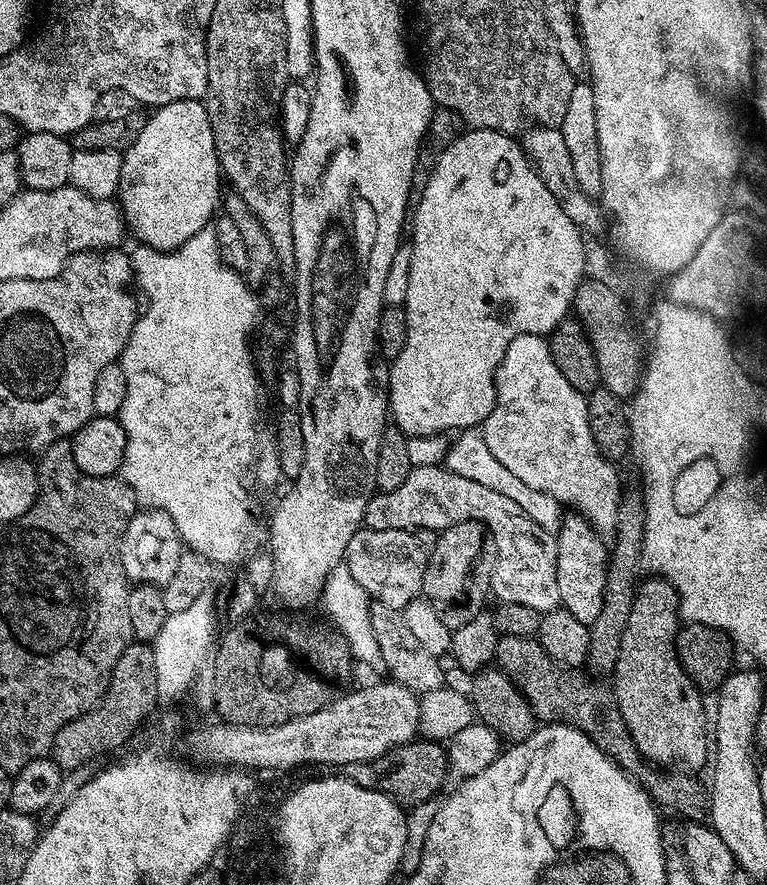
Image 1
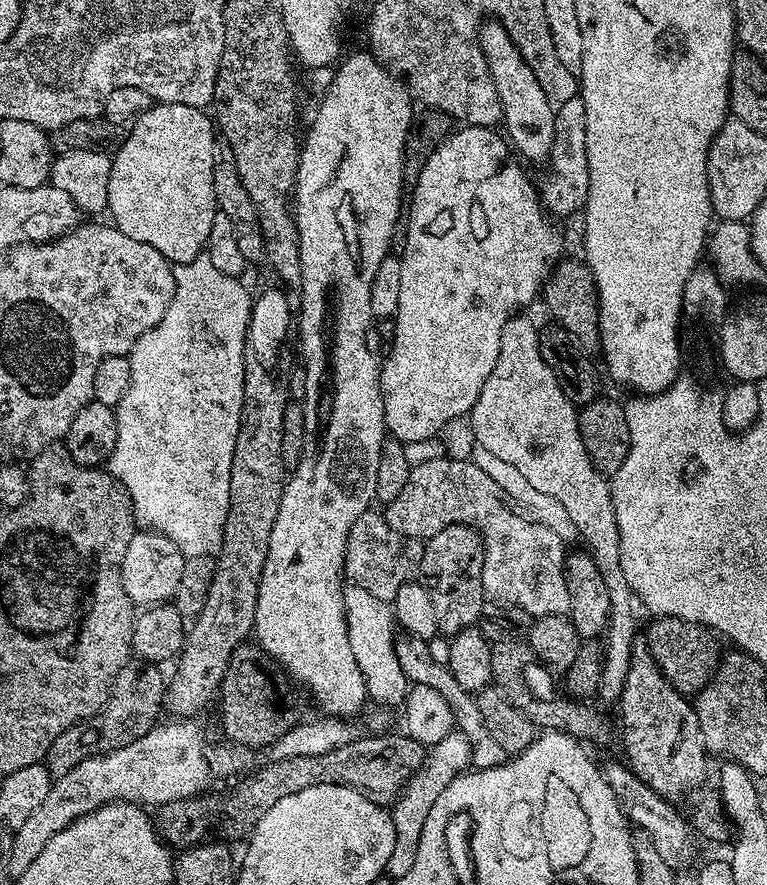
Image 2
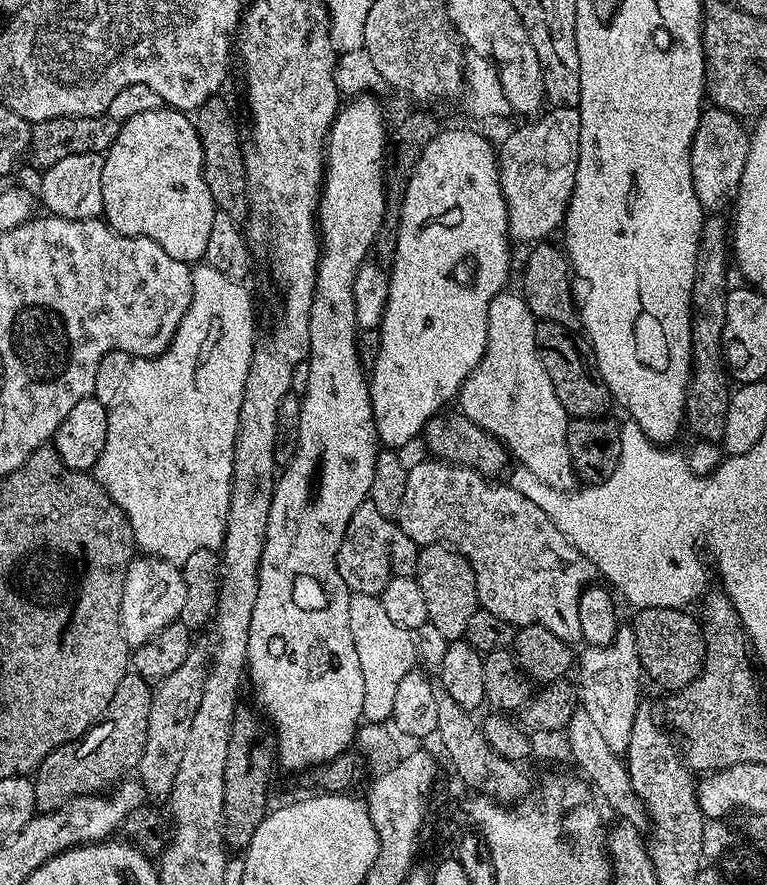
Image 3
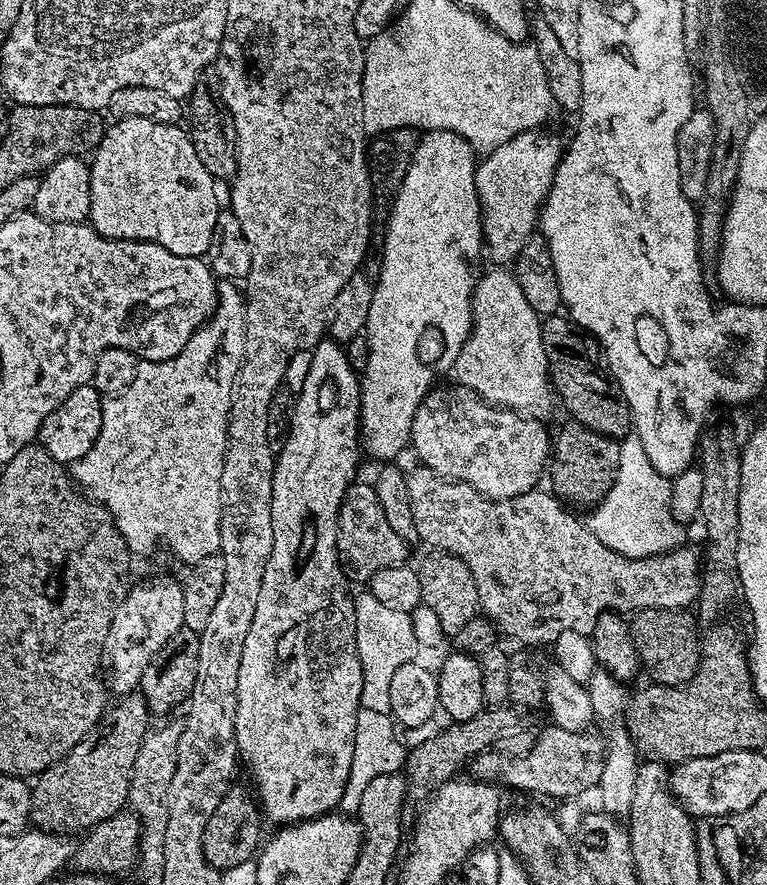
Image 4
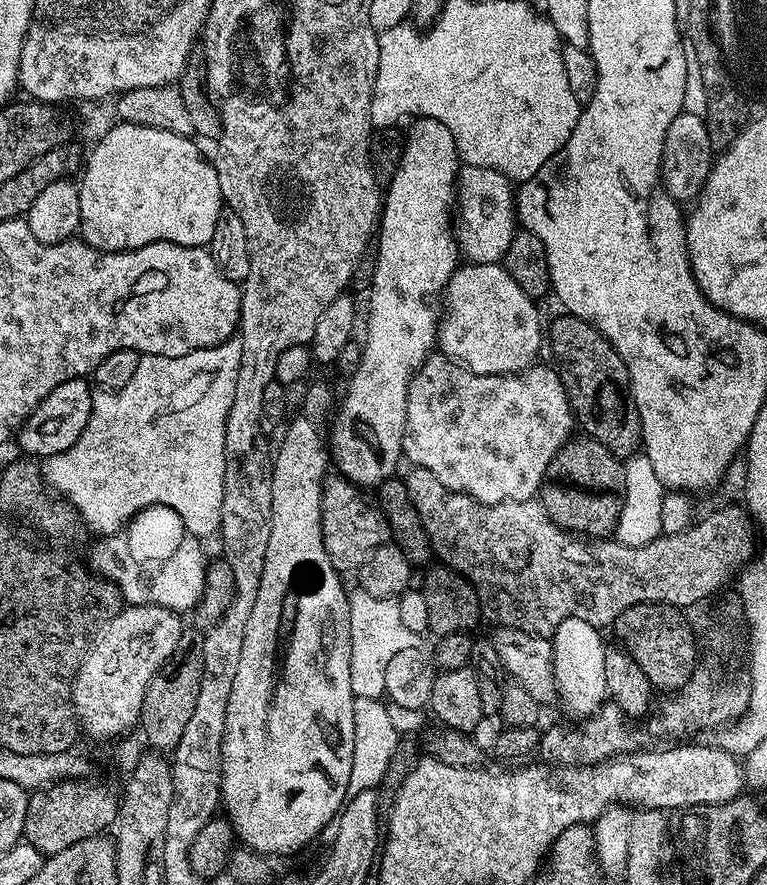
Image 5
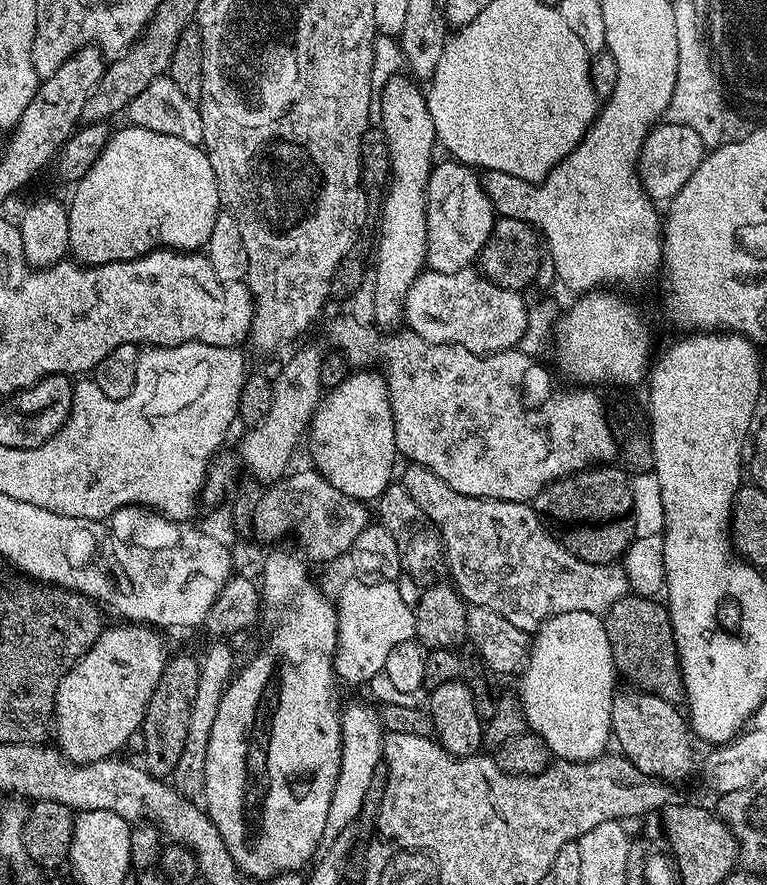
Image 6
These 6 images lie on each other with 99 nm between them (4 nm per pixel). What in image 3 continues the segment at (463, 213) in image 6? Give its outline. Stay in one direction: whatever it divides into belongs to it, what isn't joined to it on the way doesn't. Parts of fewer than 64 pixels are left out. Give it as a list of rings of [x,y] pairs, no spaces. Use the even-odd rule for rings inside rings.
[[[549,107],[543,114],[537,115],[531,122],[524,122],[521,128],[516,128],[501,144],[498,144],[498,163],[500,166],[500,185],[502,194],[508,203],[508,235],[513,241],[520,244],[535,245],[537,242],[544,242],[549,239],[552,231],[559,229],[564,222],[564,215],[568,209],[568,203],[574,190],[576,171],[578,170],[578,154],[580,153],[580,109],[579,108],[557,108]]]

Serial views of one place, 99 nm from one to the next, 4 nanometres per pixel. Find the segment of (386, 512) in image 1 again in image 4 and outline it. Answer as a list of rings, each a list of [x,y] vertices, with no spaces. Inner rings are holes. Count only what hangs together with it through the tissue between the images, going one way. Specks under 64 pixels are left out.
[[[420,467],[418,470],[407,473],[408,478],[408,489],[410,490],[410,514],[414,514],[414,526],[416,527],[417,537],[422,541],[425,540],[429,545],[429,549],[435,550],[437,552],[449,552],[454,554],[458,558],[462,558],[462,562],[466,562],[466,566],[470,566],[470,574],[474,574],[474,586],[478,586],[478,598],[480,599],[480,607],[482,609],[483,615],[487,616],[493,624],[496,625],[497,629],[501,633],[504,632],[508,636],[513,636],[516,640],[521,640],[524,644],[548,644],[548,646],[555,645],[558,634],[562,634],[566,630],[574,630],[578,634],[583,636],[588,636],[594,630],[594,622],[597,618],[604,612],[619,612],[621,614],[635,614],[641,612],[643,608],[674,608],[677,610],[688,610],[695,605],[696,601],[700,599],[700,573],[702,571],[702,556],[699,551],[696,552],[692,548],[687,548],[687,546],[681,546],[679,548],[673,548],[671,552],[660,552],[656,556],[647,556],[646,558],[626,558],[622,554],[618,554],[614,550],[610,550],[606,546],[602,546],[602,542],[598,542],[598,538],[594,538],[594,534],[588,529],[587,523],[583,519],[580,520],[576,516],[571,516],[570,513],[564,512],[565,505],[561,503],[559,499],[551,491],[545,490],[545,492],[540,492],[541,490],[533,490],[522,494],[521,496],[515,496],[509,500],[490,500],[485,498],[478,490],[474,490],[469,484],[460,484],[457,480],[444,480],[440,476],[434,475],[429,468]]]

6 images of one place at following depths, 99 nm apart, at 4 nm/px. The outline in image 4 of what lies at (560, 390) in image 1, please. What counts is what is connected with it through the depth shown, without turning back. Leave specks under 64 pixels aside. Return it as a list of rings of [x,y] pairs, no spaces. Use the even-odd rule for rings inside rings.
[[[496,266],[479,277],[476,288],[472,292],[472,329],[454,362],[452,372],[455,383],[476,392],[490,404],[498,408],[511,408],[521,414],[536,414],[539,408],[548,404],[550,381],[546,350],[542,350],[541,317],[526,302],[526,294],[522,294],[522,286],[518,286],[515,275],[503,267]],[[597,670],[588,679],[586,685],[592,703],[592,714],[597,721],[600,720],[605,730],[606,755],[604,758],[604,769],[602,778],[598,785],[600,792],[599,807],[617,818],[627,817],[630,806],[634,802],[634,782],[636,781],[636,770],[638,767],[638,753],[636,744],[630,738],[628,725],[624,723],[624,712],[628,709],[630,692],[621,681],[617,680],[611,672]]]

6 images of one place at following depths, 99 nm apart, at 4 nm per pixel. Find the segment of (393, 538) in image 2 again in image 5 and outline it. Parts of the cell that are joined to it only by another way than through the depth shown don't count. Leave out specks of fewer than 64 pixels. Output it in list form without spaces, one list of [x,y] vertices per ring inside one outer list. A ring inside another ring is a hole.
[[[332,474],[327,477],[322,498],[322,534],[326,554],[330,554],[330,562],[341,574],[355,573],[370,558],[374,550],[389,543],[388,520],[379,503],[372,500],[367,491],[359,484],[352,484],[345,476]]]

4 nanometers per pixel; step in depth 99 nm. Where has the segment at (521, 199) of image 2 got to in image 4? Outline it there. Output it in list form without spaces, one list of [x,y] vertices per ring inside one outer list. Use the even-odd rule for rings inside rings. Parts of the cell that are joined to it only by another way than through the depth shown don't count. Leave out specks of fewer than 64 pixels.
[[[438,130],[437,132],[425,131],[420,136],[420,144],[414,150],[414,158],[410,162],[410,170],[406,170],[406,178],[402,178],[402,186],[396,195],[396,201],[392,203],[392,213],[388,215],[386,227],[388,233],[384,236],[384,257],[380,260],[380,277],[375,277],[372,289],[372,301],[370,302],[370,314],[366,318],[364,332],[368,339],[369,357],[366,368],[360,376],[360,443],[363,451],[368,452],[379,462],[395,461],[398,450],[409,447],[412,438],[412,423],[414,414],[426,398],[426,394],[432,391],[437,383],[436,375],[439,372],[452,372],[454,362],[466,342],[466,338],[472,329],[472,292],[476,288],[478,271],[476,263],[482,260],[484,248],[484,216],[480,213],[480,199],[476,189],[476,165],[477,153],[472,151],[470,142],[453,132]]]

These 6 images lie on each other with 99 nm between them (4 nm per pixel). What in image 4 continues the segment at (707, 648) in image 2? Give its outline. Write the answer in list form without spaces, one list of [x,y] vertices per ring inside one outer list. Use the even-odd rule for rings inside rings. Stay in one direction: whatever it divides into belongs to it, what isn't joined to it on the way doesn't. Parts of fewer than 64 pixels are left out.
[[[643,608],[641,612],[631,617],[632,637],[634,646],[640,655],[643,671],[649,672],[651,679],[657,684],[685,684],[698,670],[700,661],[700,629],[698,621],[691,611],[674,608]]]

